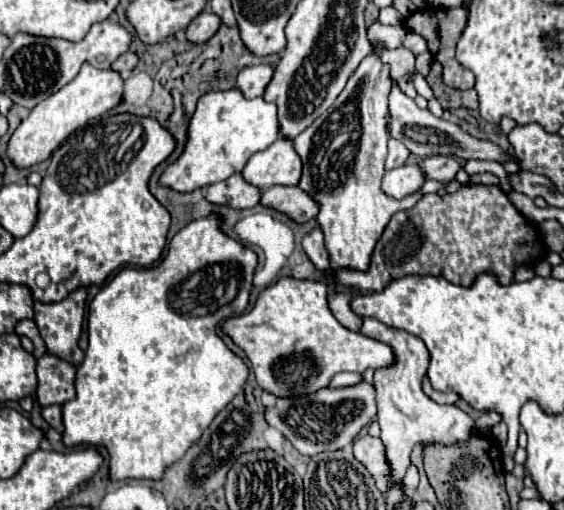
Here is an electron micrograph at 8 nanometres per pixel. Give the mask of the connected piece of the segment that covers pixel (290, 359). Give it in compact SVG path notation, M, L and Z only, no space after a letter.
M279 278L259 294L253 310L227 318L223 332L245 350L257 384L281 398L313 394L327 388L337 372L377 370L395 362L395 354L387 344L353 332L337 322L329 310L327 284L323 280Z

